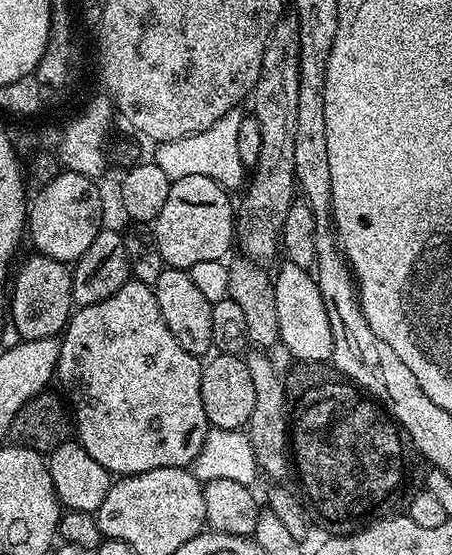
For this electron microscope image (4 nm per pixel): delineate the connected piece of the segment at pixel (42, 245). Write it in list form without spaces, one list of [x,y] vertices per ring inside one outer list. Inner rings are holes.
[[[63,170],[48,185],[44,185],[37,192],[38,195],[28,203],[28,239],[34,242],[33,250],[40,255],[47,255],[56,261],[73,265],[85,253],[88,245],[96,241],[100,230],[98,222],[102,219],[102,199],[94,188],[95,180],[88,175],[81,175],[75,171]]]

